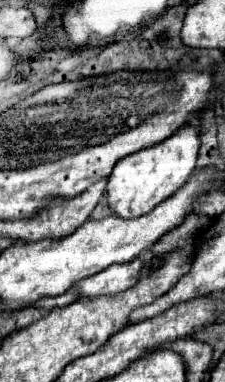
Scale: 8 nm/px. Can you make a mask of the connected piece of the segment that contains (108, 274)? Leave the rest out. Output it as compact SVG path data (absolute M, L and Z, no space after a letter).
M136 258L128 264L114 264L94 276L88 276L72 286L78 292L78 298L94 298L102 294L118 294L136 284L142 268L142 260Z

